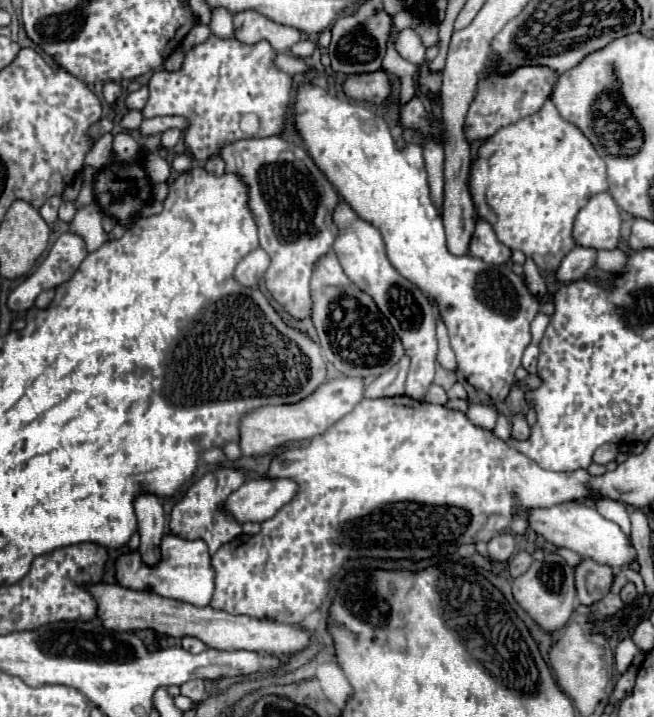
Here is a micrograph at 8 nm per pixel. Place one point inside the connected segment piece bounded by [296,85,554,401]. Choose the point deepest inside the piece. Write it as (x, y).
(487, 311)

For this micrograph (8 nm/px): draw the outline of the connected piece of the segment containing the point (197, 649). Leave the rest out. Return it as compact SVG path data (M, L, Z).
M184 637L184 639L182 639L182 647L184 647L186 651L190 651L190 653L202 653L202 651L208 649L200 639L194 639L194 637Z

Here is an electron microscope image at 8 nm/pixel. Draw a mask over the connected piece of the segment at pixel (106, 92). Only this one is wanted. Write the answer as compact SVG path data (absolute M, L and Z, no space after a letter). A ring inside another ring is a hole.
M107 82L103 87L103 95L108 104L115 104L121 93L122 89L116 82Z

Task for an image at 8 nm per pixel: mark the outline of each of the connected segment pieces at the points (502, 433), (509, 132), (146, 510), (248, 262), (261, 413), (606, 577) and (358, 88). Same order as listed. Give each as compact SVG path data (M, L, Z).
M496 409L496 413L498 413L498 421L496 421L496 427L494 427L494 433L500 437L500 439L508 439L510 437L510 425L508 425L508 419L506 419L506 415L504 413L500 413L498 409Z
M552 101L518 123L500 127L492 137L488 137L480 149L478 157L472 161L468 189L476 207L476 213L482 221L488 221L498 239L512 251L522 251L530 257L542 271L556 271L560 261L576 247L572 239L572 223L576 213L588 203L590 197L608 191L606 181L606 163L600 159L592 143L574 127L564 121L556 111Z
M140 495L134 501L140 533L140 557L148 567L156 567L160 561L160 541L166 529L166 515L156 495Z
M258 247L258 249L250 251L250 253L236 265L236 269L234 269L234 279L236 279L238 283L242 283L244 287L254 287L254 285L262 279L268 263L270 263L270 257L266 255L266 251L262 251L262 249Z
M338 377L326 381L322 387L318 387L316 393L312 393L300 403L260 407L248 413L240 423L240 449L246 457L262 457L296 441L306 441L316 435L322 435L328 427L332 427L336 421L348 415L362 399L364 399L364 379Z
M586 561L586 577L576 577L576 589L578 589L578 599L584 605L590 605L598 599L602 599L612 585L612 567L598 565L594 561Z
M374 71L374 73L364 73L364 75L352 75L344 83L344 91L348 97L358 99L358 101L372 101L374 105L384 105L390 99L390 81L386 73Z

